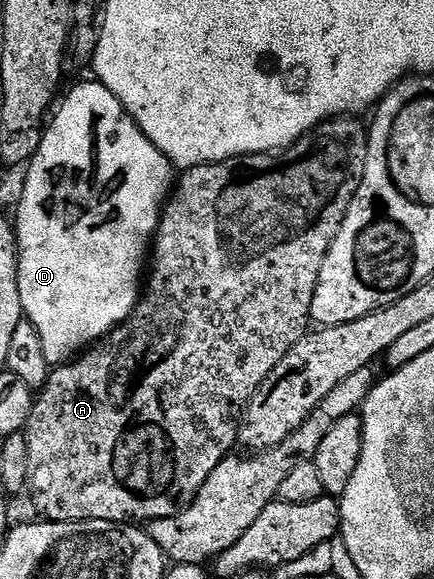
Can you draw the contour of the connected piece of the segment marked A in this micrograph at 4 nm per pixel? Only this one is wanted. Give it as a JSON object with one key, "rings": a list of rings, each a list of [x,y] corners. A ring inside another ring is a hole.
{"rings":[[[354,115],[332,117],[329,121],[323,121],[321,125],[316,126],[315,129],[311,129],[310,132],[304,134],[295,145],[291,145],[288,149],[272,153],[250,153],[246,157],[233,157],[227,161],[217,161],[211,165],[197,165],[196,167],[185,170],[177,178],[176,184],[173,186],[172,192],[169,194],[168,200],[163,208],[162,217],[158,220],[158,232],[155,233],[152,242],[152,260],[148,265],[148,276],[145,278],[144,288],[141,290],[138,302],[135,303],[134,310],[130,312],[130,317],[126,321],[121,321],[109,335],[91,345],[89,349],[75,357],[73,361],[51,368],[50,377],[34,398],[34,406],[32,407],[30,418],[24,430],[28,445],[28,489],[30,493],[31,491],[34,492],[34,501],[38,504],[38,509],[42,512],[41,516],[45,520],[149,523],[156,519],[174,517],[181,509],[187,509],[191,505],[196,499],[200,487],[204,487],[208,475],[212,475],[212,471],[216,471],[218,464],[231,456],[233,449],[230,448],[233,445],[237,446],[239,444],[238,431],[240,428],[240,418],[246,406],[249,405],[252,395],[262,386],[264,379],[268,379],[268,375],[274,370],[276,363],[280,363],[280,359],[284,359],[284,355],[288,355],[288,351],[292,351],[292,347],[296,347],[298,340],[301,337],[305,337],[311,328],[310,312],[312,311],[312,295],[316,295],[316,283],[320,279],[320,271],[324,267],[324,259],[328,255],[328,251],[332,247],[332,243],[344,223],[344,215],[348,211],[348,207],[352,203],[352,199],[364,179],[364,163],[368,159],[368,129],[365,124],[361,125],[358,121],[361,120]]]}

